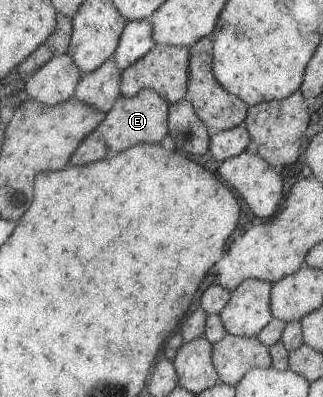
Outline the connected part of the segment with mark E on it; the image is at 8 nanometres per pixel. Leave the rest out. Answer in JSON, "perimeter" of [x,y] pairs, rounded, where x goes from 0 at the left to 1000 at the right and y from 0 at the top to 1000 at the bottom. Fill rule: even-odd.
{"perimeter":[[[474,224],[440,227],[415,244],[375,242],[303,325],[235,378],[220,408],[276,413],[337,398],[344,383],[381,383],[443,360],[498,358],[526,338],[526,264],[502,237]]]}

